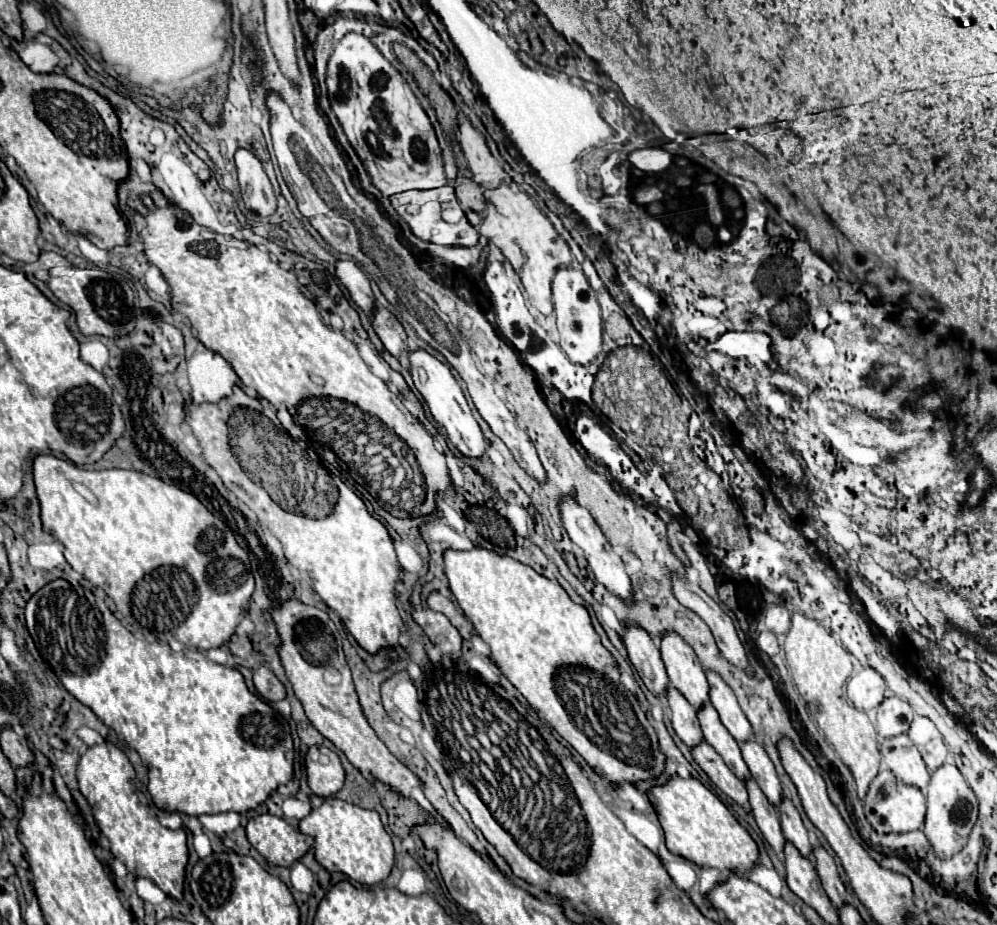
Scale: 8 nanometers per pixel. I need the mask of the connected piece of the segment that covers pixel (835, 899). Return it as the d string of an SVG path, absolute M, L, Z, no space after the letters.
M814 844L814 868L816 868L820 882L822 882L822 888L826 890L832 904L836 908L840 904L844 904L846 902L846 888L838 876L838 870L836 870L832 856L820 844Z

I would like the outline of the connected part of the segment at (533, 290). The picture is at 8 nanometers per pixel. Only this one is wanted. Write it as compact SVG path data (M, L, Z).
M502 184L498 186L498 190L484 190L484 198L486 198L486 216L482 220L480 234L492 240L510 260L514 272L520 276L528 292L530 302L542 314L550 314L552 312L550 282L558 268L570 266L572 262L570 248L554 230L546 214L542 214L540 208L534 204L534 200L528 194L520 192L516 184Z

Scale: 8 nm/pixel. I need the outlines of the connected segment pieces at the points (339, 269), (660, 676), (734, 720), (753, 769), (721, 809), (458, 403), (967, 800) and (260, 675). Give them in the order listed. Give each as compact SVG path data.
M336 260L336 276L340 278L340 282L342 282L342 284L346 286L346 290L350 292L350 298L370 316L376 300L374 300L374 296L372 296L368 278L366 278L366 274L358 268L358 264L352 262L352 260Z
M628 622L622 628L622 642L628 650L632 666L640 674L646 688L650 688L656 696L662 696L668 688L668 674L660 658L660 650L650 634L646 634L646 630L642 630L640 626Z
M704 670L704 674L706 674L706 680L710 682L710 702L716 708L716 712L720 714L722 724L736 738L736 742L744 742L744 740L752 738L750 722L746 720L744 712L740 710L732 688L726 686L722 676L716 674L714 670Z
M754 740L754 742L746 742L746 746L740 746L740 750L742 750L742 758L748 764L750 774L758 782L760 790L766 794L766 798L774 806L778 806L778 802L782 800L782 786L774 772L774 764L768 758L768 754L764 752L764 748Z
M674 778L662 788L648 792L658 820L666 834L666 846L672 854L678 854L702 868L716 868L720 872L750 872L760 862L758 844L744 826L732 816L732 812L696 778Z
M418 348L418 350L410 350L408 354L408 360L410 360L410 376L414 380L414 386L418 388L418 392L422 394L422 398L426 400L434 420L446 430L448 438L454 442L454 446L464 454L464 456L484 456L486 454L486 440L480 432L480 426L478 422L474 420L468 404L466 404L466 398L462 394L462 388L458 386L456 378L452 376L448 364L440 362L436 356L432 356L430 352Z
M942 764L932 774L926 796L928 796L928 812L926 812L924 834L932 842L936 856L950 858L964 846L964 842L976 822L976 814L978 814L976 796L972 792L972 788L966 784L966 780L960 774L960 770L956 768L956 764Z
M260 666L254 672L254 686L260 692L260 696L264 696L266 700L272 700L272 702L278 702L278 700L282 700L286 696L284 684L266 666Z

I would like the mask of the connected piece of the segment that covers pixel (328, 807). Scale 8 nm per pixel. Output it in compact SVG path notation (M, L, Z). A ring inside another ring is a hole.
M328 798L300 820L300 832L314 838L314 856L328 872L342 872L360 884L380 884L394 866L392 838L384 830L376 810L366 810L350 802Z

